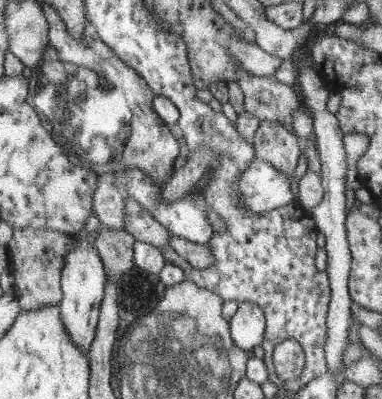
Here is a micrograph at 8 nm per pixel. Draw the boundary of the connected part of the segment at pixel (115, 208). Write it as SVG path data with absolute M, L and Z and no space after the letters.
M110 176L100 177L95 189L94 211L105 227L125 229L124 201Z

